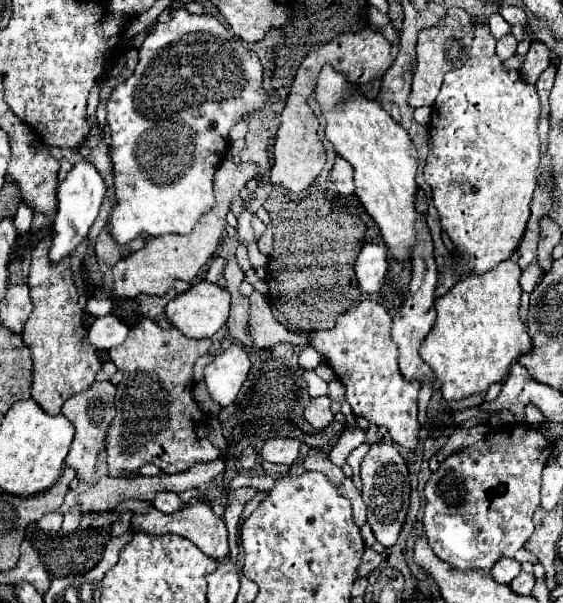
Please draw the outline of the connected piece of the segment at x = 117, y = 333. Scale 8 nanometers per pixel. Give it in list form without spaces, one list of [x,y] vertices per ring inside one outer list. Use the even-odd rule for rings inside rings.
[[[104,315],[98,317],[90,329],[88,329],[88,343],[94,345],[96,349],[112,349],[128,337],[128,327],[120,323],[114,315]]]

